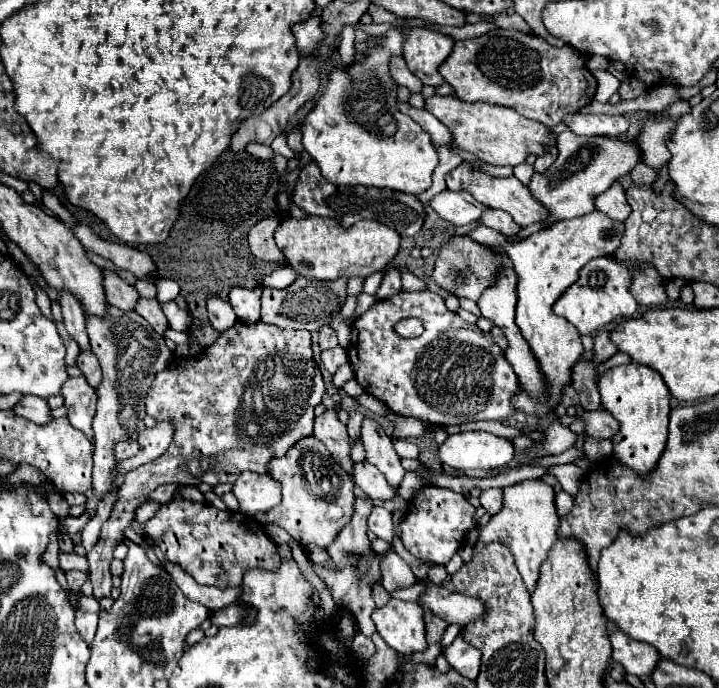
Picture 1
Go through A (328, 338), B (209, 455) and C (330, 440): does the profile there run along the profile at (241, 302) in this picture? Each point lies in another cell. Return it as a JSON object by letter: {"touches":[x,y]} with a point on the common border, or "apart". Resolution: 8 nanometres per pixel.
{"A":"apart","B":{"touches":[248,324]},"C":"apart"}

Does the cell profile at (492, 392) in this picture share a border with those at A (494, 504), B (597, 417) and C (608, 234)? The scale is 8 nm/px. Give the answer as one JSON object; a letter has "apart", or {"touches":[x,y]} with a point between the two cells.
{"A":"apart","B":"apart","C":{"touches":[512,400]}}

